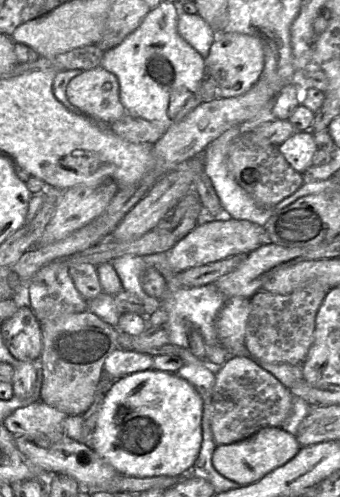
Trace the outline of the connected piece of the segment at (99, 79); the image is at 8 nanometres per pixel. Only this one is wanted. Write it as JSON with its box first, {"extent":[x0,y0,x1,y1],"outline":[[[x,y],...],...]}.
{"extent":[66,66,127,125],"outline":[[[101,66],[72,78],[66,97],[84,114],[109,125],[127,112],[120,100],[118,78]]]}

